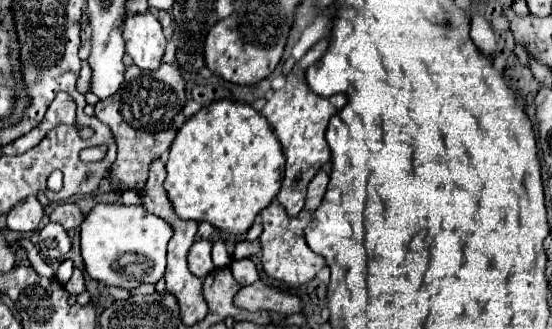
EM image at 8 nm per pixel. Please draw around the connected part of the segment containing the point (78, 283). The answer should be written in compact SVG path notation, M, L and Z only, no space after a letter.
M74 269L70 281L66 283L66 289L68 289L68 293L76 293L76 295L80 295L80 293L86 289L86 285L84 285L84 275L82 275L80 269Z

